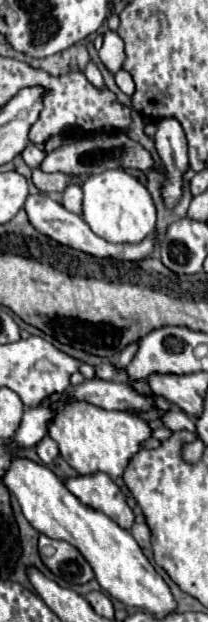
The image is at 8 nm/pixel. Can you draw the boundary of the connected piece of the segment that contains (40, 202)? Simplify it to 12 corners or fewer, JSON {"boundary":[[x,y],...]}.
{"boundary":[[46,194],[24,208],[38,232],[74,250],[140,262],[156,234],[140,244],[112,244]]}

